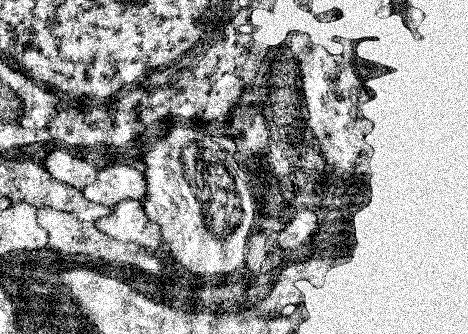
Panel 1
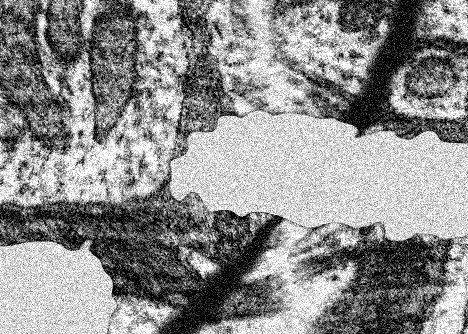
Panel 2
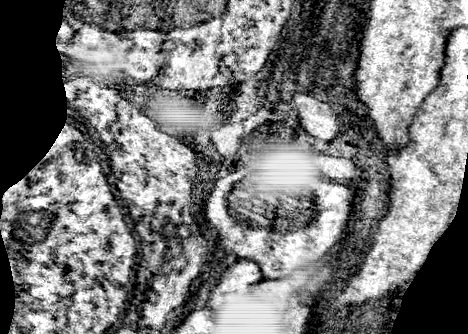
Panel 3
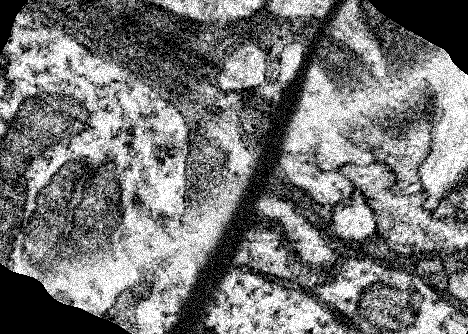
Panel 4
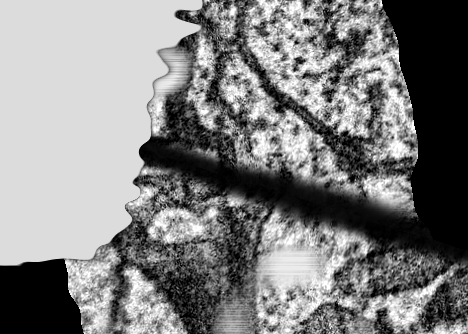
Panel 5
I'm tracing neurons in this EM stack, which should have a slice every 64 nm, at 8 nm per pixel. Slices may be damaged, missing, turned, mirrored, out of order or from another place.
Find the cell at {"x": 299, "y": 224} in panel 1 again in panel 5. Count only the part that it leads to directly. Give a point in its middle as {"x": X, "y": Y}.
{"x": 173, "y": 224}

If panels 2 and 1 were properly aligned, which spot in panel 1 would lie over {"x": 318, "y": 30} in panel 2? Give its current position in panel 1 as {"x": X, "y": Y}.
{"x": 175, "y": 14}

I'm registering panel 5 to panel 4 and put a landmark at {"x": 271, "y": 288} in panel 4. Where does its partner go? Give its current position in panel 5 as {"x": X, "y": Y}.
{"x": 261, "y": 58}

